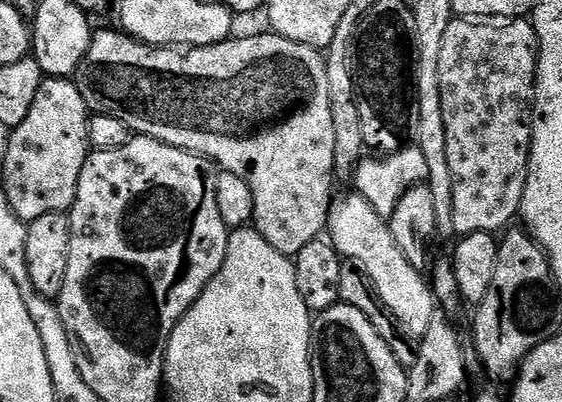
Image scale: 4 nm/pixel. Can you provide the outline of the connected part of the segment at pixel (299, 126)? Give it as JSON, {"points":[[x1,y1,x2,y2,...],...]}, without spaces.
{"points":[[118,29,94,31,89,52,85,60,81,60,79,69,73,75,73,81,85,100,88,111,91,114,104,114,105,116,117,116,121,124,128,126,136,135,153,140,161,140,173,148,187,150,191,154,199,154,202,158,208,158,215,163,222,172,233,172,233,176,241,176,249,189,253,191,253,208,255,216,253,228,277,252,294,256,305,248,305,244,316,241,319,233,327,230,327,218,331,214,333,193,331,189,337,186,335,176,335,153,337,152,337,132,333,132,333,104,329,101,329,72,327,71,327,59,318,50,305,44,297,44,297,40,285,40,285,36,274,32,267,34,251,34,248,38,232,36,225,42,218,42,212,46,193,46,190,48,172,48,169,46,149,46,145,42,139,42,130,34,124,34]]}

